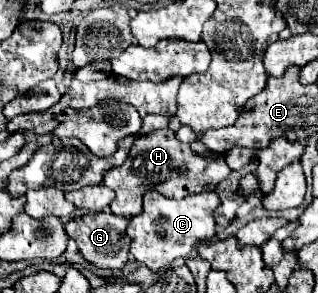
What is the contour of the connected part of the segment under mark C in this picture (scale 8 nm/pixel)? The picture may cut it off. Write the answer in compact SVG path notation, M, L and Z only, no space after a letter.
M147 191L143 197L143 213L129 219L127 235L131 237L131 253L141 263L147 265L153 273L161 267L167 267L177 257L187 257L193 247L201 241L215 237L213 211L221 205L217 191L205 191L187 195L185 199L169 199L157 191Z

